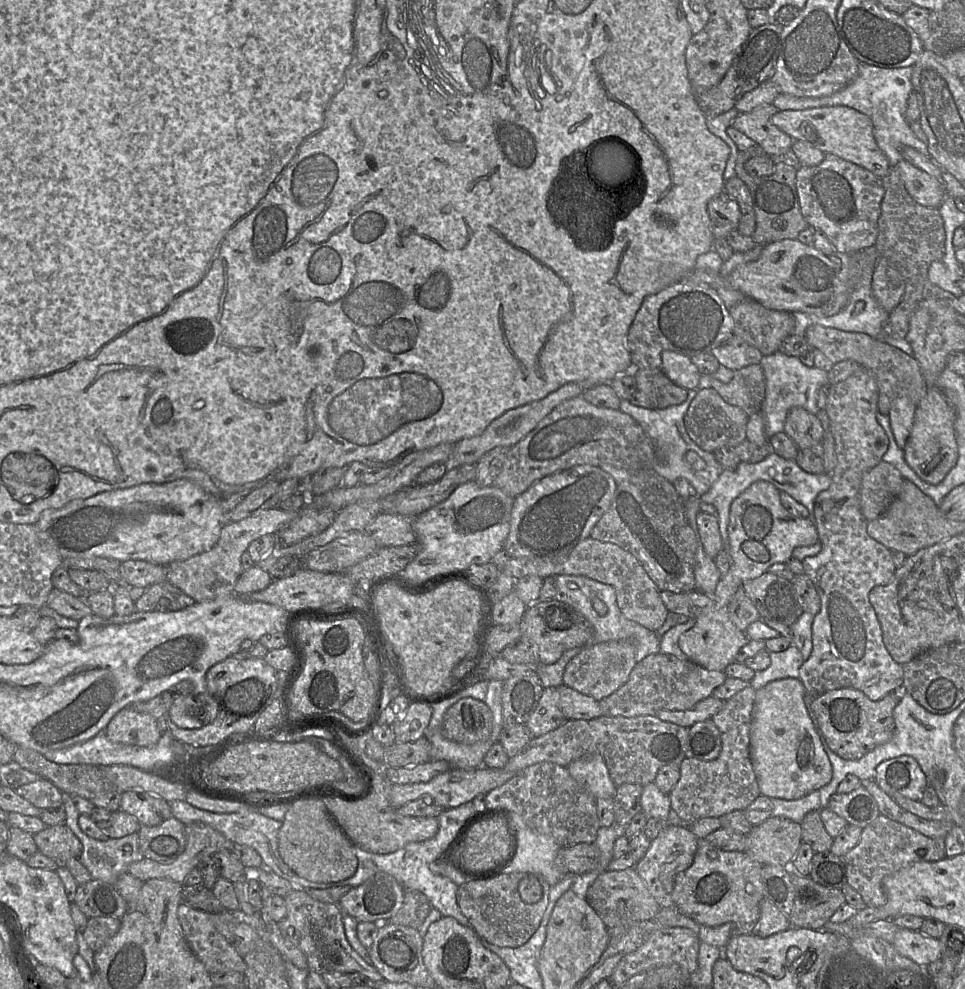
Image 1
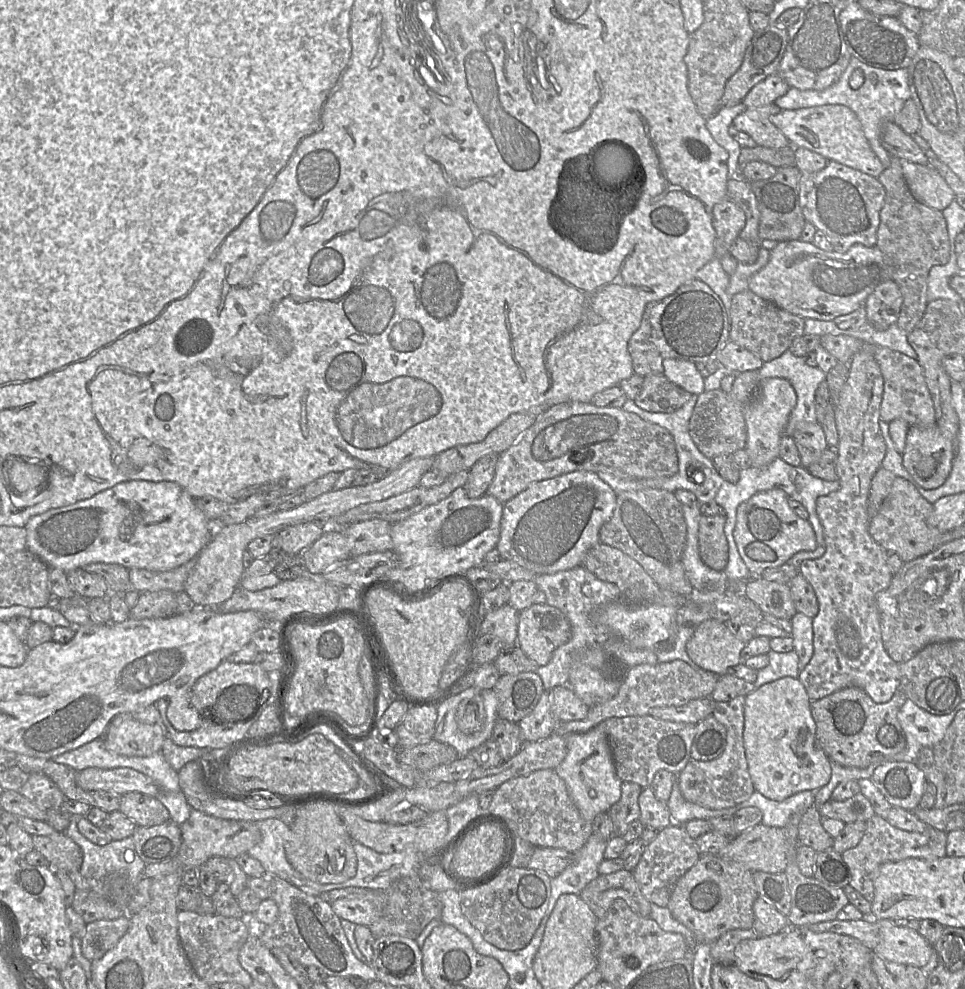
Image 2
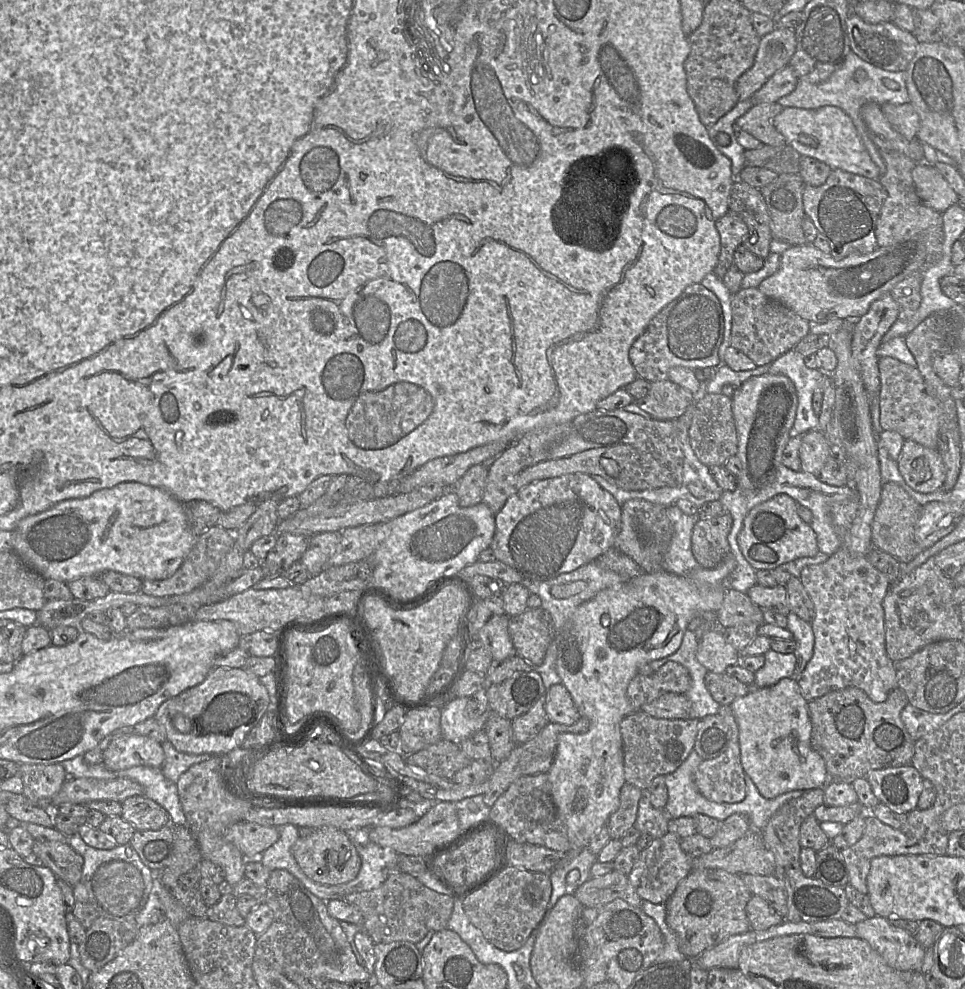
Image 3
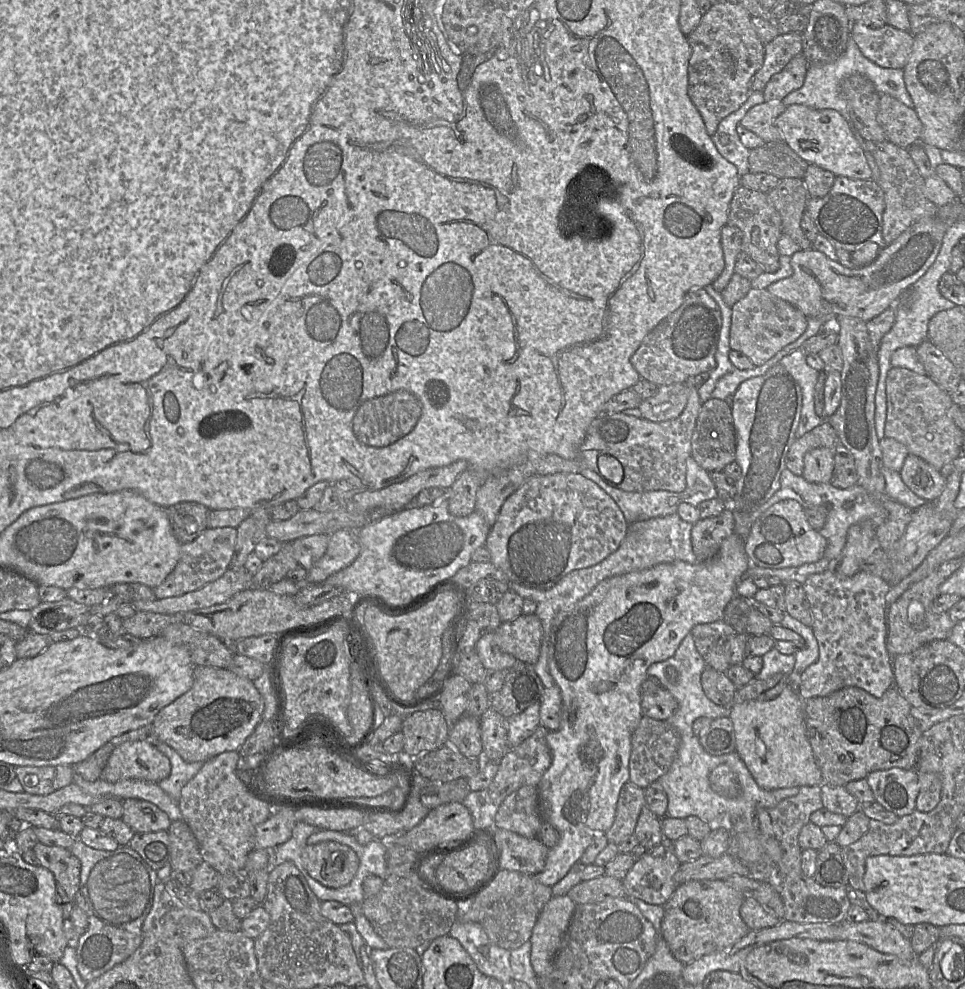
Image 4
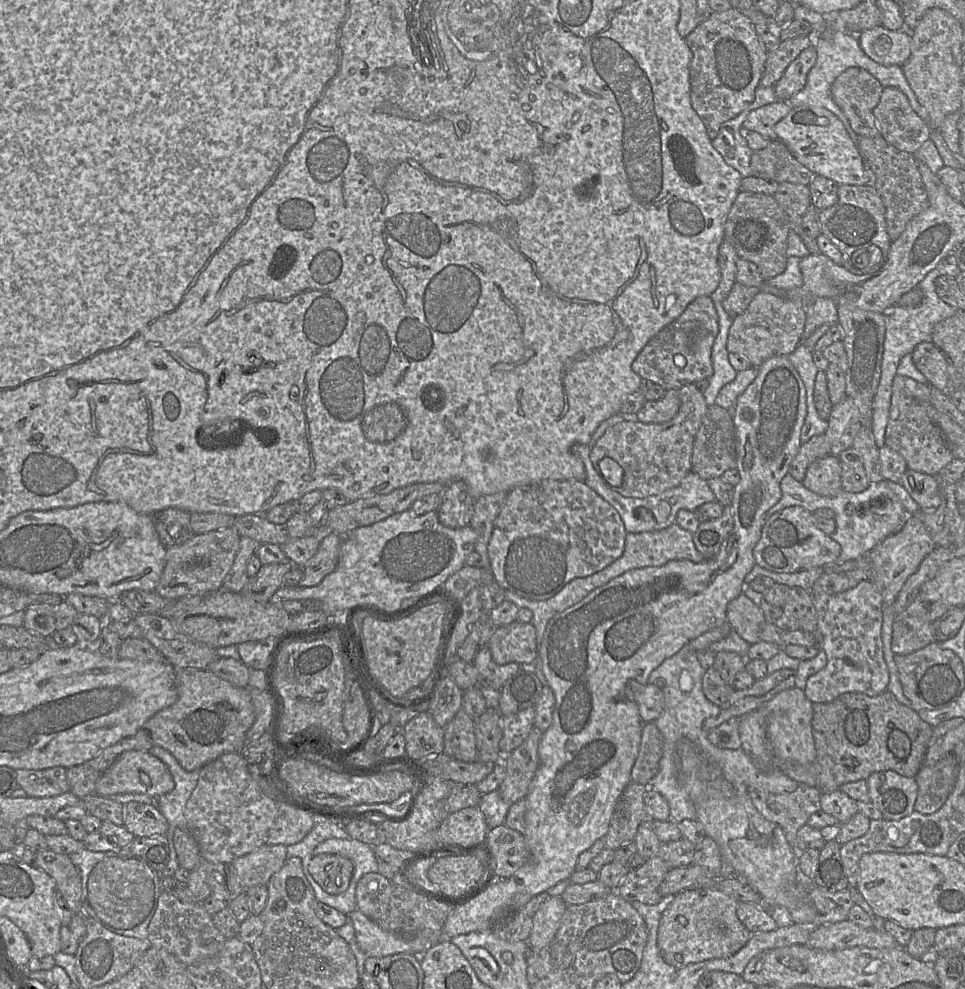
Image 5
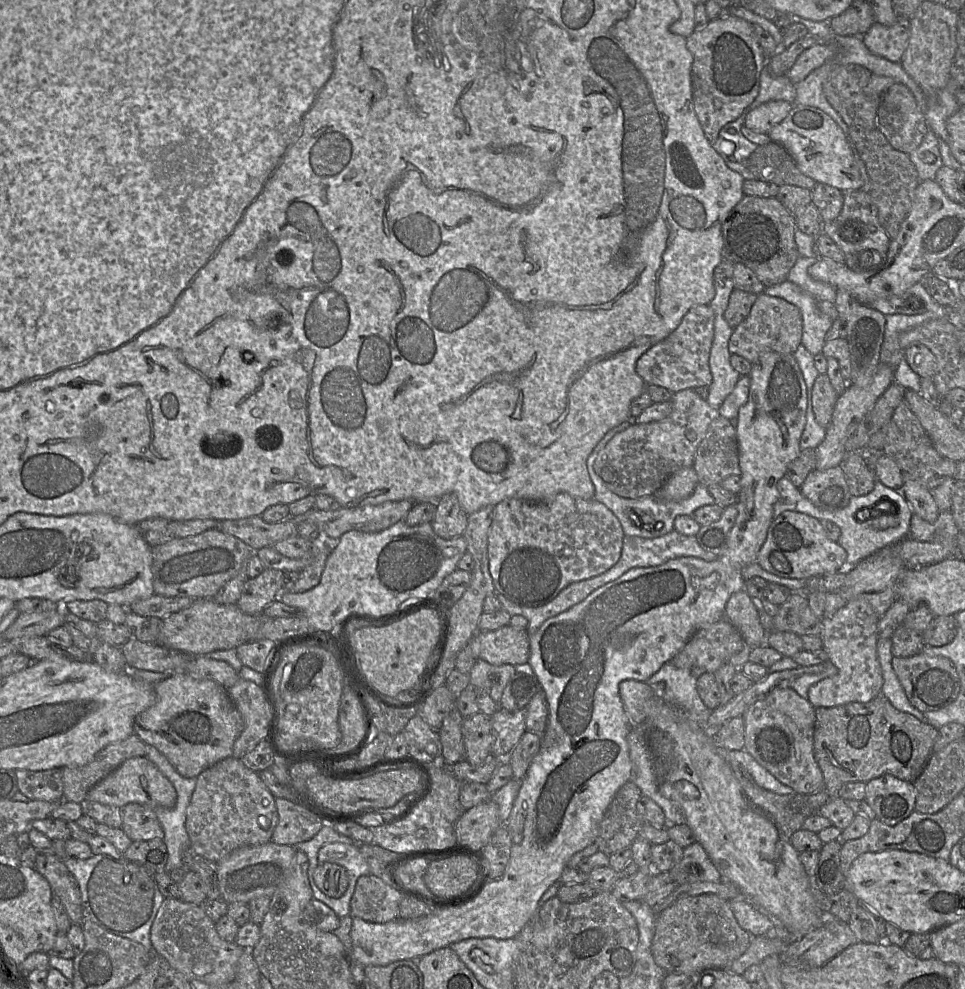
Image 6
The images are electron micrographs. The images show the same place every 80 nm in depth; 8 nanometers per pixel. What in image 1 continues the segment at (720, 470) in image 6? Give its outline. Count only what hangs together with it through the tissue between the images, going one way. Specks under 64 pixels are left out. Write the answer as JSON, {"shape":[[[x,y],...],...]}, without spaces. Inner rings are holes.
{"shape":[[[699,389],[685,416],[684,426],[689,438],[702,450],[714,453],[722,447],[738,447],[746,440],[748,416],[742,409],[725,402],[713,389]]]}

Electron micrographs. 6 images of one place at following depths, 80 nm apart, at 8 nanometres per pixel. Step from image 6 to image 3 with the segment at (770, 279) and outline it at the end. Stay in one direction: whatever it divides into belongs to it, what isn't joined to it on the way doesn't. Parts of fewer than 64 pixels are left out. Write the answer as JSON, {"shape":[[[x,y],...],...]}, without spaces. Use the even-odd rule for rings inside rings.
{"shape":[[[735,180],[728,201],[729,211],[737,214],[747,226],[742,244],[764,261],[770,254],[772,234],[770,216],[759,189]]]}

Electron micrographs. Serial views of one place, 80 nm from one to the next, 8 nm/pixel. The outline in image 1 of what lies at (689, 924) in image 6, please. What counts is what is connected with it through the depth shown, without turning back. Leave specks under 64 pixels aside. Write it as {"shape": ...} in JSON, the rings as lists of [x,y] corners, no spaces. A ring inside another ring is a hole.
{"shape":[[[698,839],[692,865],[675,878],[672,900],[681,914],[700,925],[734,923],[737,927],[751,927],[760,917],[759,904],[764,899],[762,868],[745,852],[723,851],[706,839]]]}

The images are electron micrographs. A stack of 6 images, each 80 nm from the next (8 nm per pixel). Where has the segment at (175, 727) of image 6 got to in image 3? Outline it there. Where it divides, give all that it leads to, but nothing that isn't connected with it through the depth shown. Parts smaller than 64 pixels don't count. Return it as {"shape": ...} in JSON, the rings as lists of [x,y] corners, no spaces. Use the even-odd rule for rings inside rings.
{"shape":[[[214,667],[200,684],[166,700],[154,718],[164,728],[166,740],[176,750],[187,754],[226,755],[241,748],[247,734],[269,709],[270,696],[255,674],[245,668]],[[176,714],[185,716],[191,730],[179,732],[172,724]]]}

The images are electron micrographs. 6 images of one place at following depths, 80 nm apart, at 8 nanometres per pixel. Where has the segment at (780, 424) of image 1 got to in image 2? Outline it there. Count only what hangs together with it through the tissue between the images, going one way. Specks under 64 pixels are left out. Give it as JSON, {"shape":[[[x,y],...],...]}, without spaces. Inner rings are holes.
{"shape":[[[786,351],[769,362],[763,362],[758,373],[760,381],[768,378],[786,379],[796,393],[796,405],[785,428],[785,436],[791,437],[800,423],[817,422],[815,393],[818,385],[826,378],[826,373],[819,367],[810,367],[802,357]]]}

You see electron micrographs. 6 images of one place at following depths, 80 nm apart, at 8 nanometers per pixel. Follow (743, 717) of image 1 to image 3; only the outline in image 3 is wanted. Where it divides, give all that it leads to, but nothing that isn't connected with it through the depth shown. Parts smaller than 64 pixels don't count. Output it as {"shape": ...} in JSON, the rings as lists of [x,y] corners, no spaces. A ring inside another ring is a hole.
{"shape":[[[721,705],[718,715],[731,730],[731,738],[725,752],[710,760],[703,760],[695,773],[695,785],[699,792],[709,801],[716,803],[739,803],[747,795],[745,772],[741,763],[739,729],[730,705]]]}

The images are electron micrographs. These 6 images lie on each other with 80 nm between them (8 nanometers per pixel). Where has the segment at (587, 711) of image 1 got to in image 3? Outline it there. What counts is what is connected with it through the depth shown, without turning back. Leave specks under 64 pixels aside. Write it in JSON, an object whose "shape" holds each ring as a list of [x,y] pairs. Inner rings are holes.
{"shape":[[[562,683],[553,685],[546,690],[545,696],[545,708],[550,723],[571,725],[580,719],[581,715],[570,693]]]}

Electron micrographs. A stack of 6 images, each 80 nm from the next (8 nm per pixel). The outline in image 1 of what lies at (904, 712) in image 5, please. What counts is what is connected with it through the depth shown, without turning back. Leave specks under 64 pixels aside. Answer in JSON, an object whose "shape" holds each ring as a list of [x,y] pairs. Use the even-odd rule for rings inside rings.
{"shape":[[[836,689],[816,696],[812,700],[811,708],[828,747],[842,759],[858,760],[893,738],[893,711],[901,699],[901,692],[895,691],[878,701],[872,701],[860,690]]]}

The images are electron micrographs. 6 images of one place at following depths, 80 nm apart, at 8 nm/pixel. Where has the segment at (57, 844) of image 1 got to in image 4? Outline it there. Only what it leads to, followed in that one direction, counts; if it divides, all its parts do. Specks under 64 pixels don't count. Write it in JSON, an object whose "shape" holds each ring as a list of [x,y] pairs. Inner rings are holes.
{"shape":[[[38,842],[32,850],[39,859],[40,866],[53,873],[58,887],[70,901],[74,902],[80,887],[80,860],[69,849],[47,846],[41,842]]]}

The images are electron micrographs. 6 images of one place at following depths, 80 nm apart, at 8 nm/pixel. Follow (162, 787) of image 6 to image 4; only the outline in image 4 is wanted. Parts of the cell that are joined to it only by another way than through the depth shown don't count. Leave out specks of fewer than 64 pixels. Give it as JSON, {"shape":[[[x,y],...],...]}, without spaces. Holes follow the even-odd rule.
{"shape":[[[128,741],[112,751],[100,778],[110,783],[126,779],[159,783],[170,772],[169,759],[156,746],[145,741]]]}

